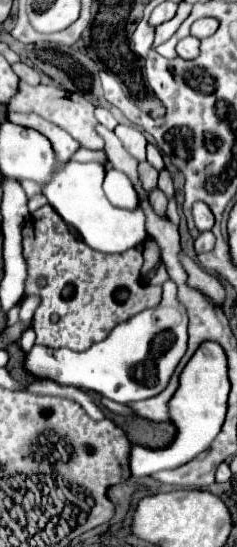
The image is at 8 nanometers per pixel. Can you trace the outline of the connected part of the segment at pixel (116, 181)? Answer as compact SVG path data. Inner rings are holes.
M113 168L107 170L105 182L103 182L103 190L105 190L105 196L109 198L109 202L113 206L117 206L117 208L135 210L137 204L139 204L137 192L133 190L133 184L119 170L113 170Z

